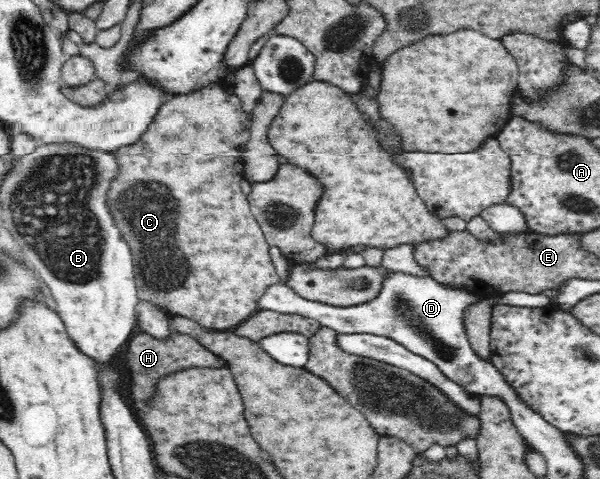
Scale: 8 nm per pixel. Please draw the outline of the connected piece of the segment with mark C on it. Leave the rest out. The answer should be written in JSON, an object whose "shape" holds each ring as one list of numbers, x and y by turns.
{"shape":[[222,81,214,82,210,86,202,86,200,91,195,91,190,95,170,97,160,106,152,124,148,130,140,136,135,143,120,147,116,154,118,163,117,175,111,182,111,188,107,190,107,207,111,210,112,218,116,225,120,227,120,237,128,243,135,265,135,278,137,293,140,301,148,301,156,305,161,311,169,316,182,316,193,319,200,326,216,331,232,330,233,327,245,321,250,315,257,311,257,302,264,294,264,291,272,285,280,283,280,277,274,269,272,258,270,257,270,247,265,235,250,210,250,203,247,196,240,187,242,180,242,162,236,158,242,158,246,150,247,140,251,138,251,115,244,113,242,101,234,95,230,87,225,86]]}

